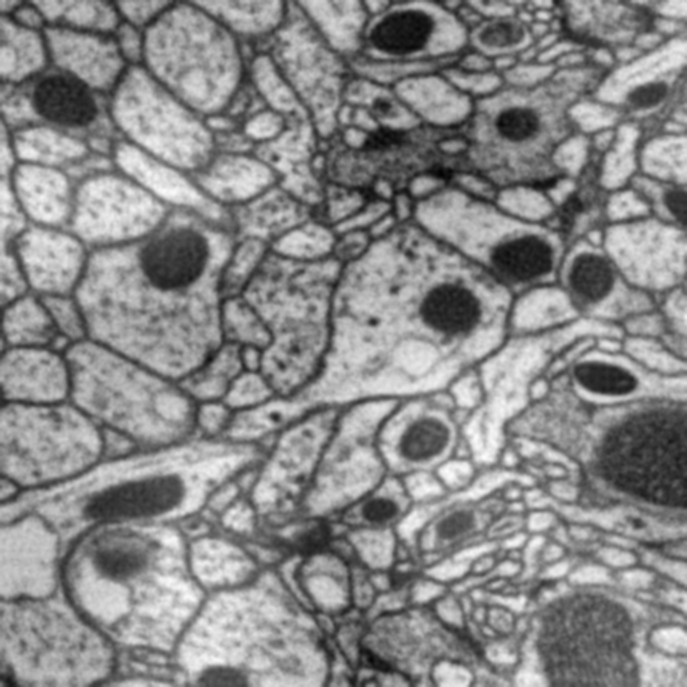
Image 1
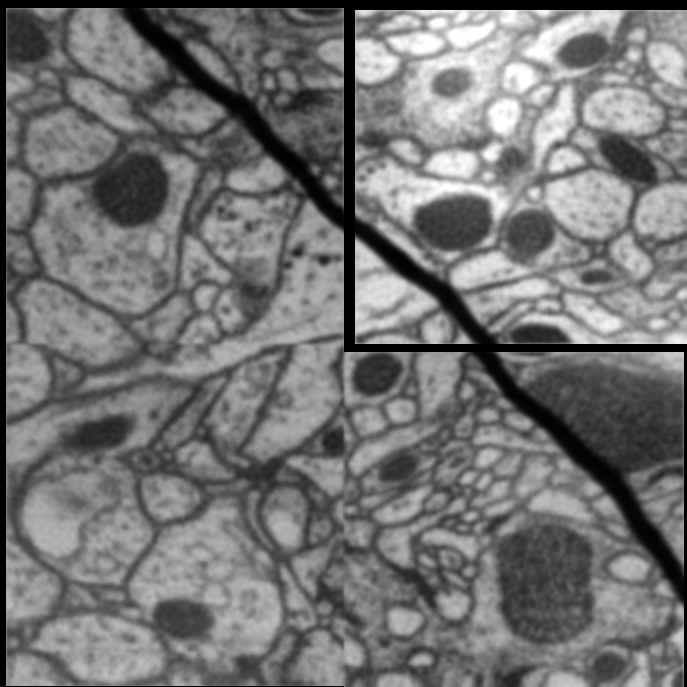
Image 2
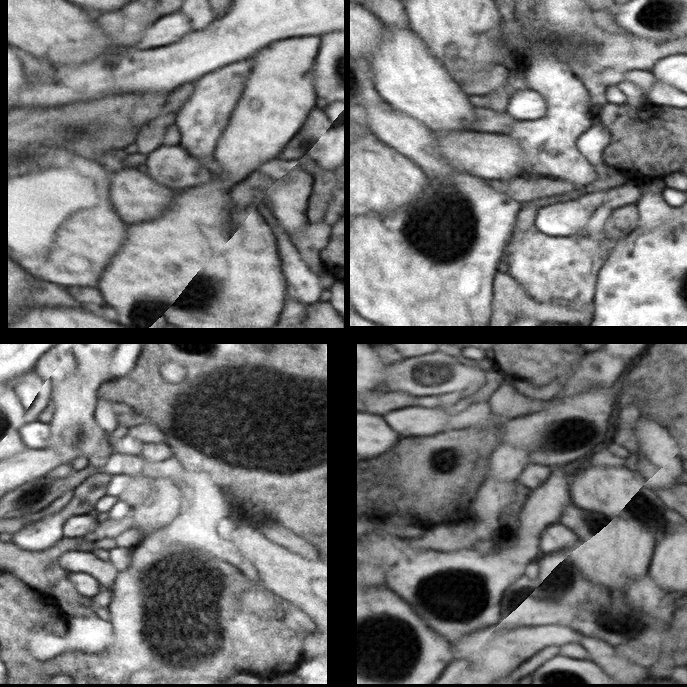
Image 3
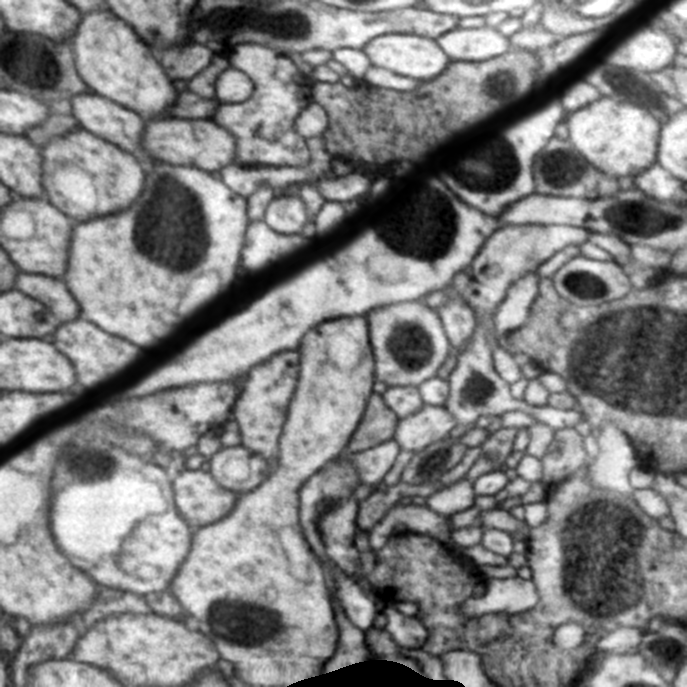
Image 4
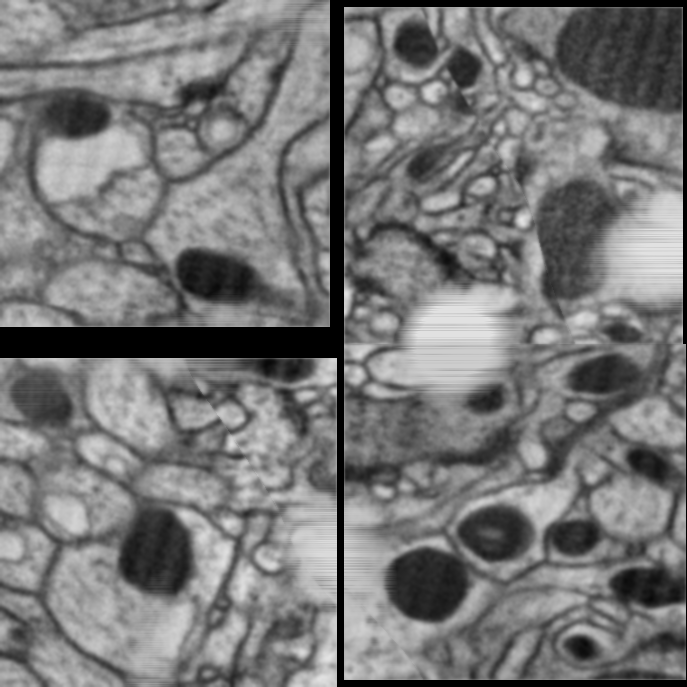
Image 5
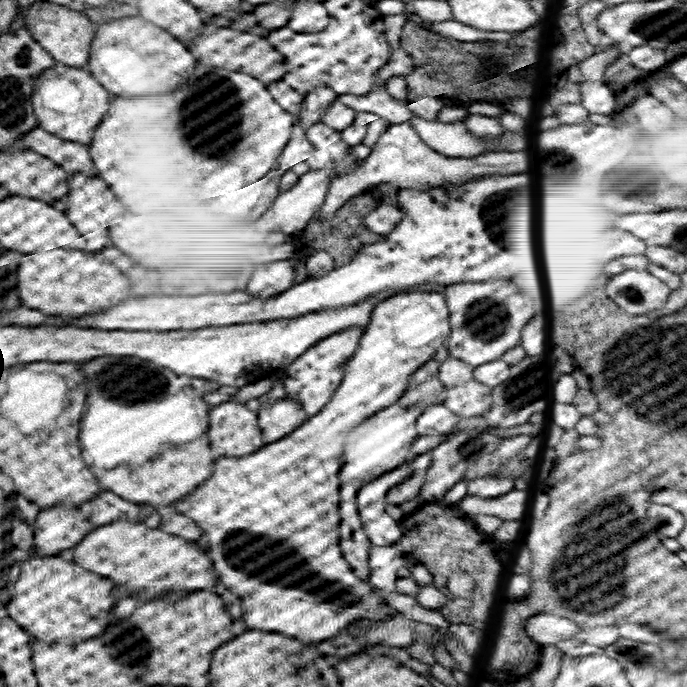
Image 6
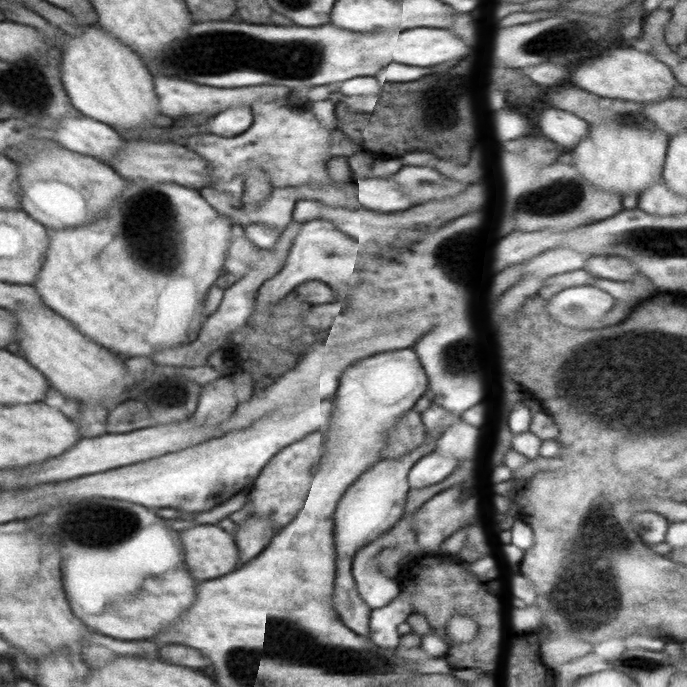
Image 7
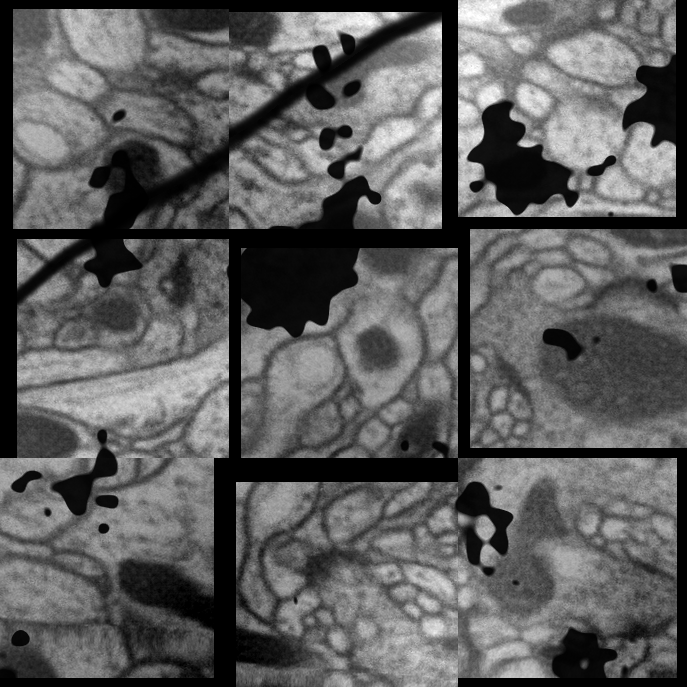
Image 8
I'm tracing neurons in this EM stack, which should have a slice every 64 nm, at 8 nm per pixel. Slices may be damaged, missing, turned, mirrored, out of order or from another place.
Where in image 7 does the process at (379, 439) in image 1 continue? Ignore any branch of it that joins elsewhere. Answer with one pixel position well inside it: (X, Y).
(466, 354)

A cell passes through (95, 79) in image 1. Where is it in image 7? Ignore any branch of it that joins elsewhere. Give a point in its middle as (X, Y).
(5, 41)

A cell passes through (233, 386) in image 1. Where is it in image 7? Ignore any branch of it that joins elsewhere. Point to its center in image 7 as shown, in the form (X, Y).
(217, 401)

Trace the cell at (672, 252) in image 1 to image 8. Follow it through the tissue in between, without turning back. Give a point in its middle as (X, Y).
(585, 134)

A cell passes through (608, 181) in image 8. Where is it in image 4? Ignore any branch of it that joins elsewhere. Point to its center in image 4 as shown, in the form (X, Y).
(655, 183)

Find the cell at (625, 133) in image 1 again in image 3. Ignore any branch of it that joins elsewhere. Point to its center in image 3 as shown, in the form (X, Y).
(459, 591)

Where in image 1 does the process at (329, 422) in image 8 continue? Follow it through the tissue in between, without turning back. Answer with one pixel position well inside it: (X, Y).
(382, 508)

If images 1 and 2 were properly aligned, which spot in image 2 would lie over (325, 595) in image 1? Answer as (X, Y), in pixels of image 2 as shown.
(282, 529)

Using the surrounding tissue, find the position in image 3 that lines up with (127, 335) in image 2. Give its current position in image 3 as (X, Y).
(100, 31)

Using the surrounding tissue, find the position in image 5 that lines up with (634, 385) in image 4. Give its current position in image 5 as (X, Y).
(619, 75)

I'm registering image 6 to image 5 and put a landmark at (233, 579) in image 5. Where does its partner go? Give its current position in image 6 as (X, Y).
(287, 155)

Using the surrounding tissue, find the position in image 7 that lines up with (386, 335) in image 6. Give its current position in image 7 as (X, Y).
(357, 398)

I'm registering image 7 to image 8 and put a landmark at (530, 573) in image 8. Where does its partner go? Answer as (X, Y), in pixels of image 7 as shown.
(597, 587)

